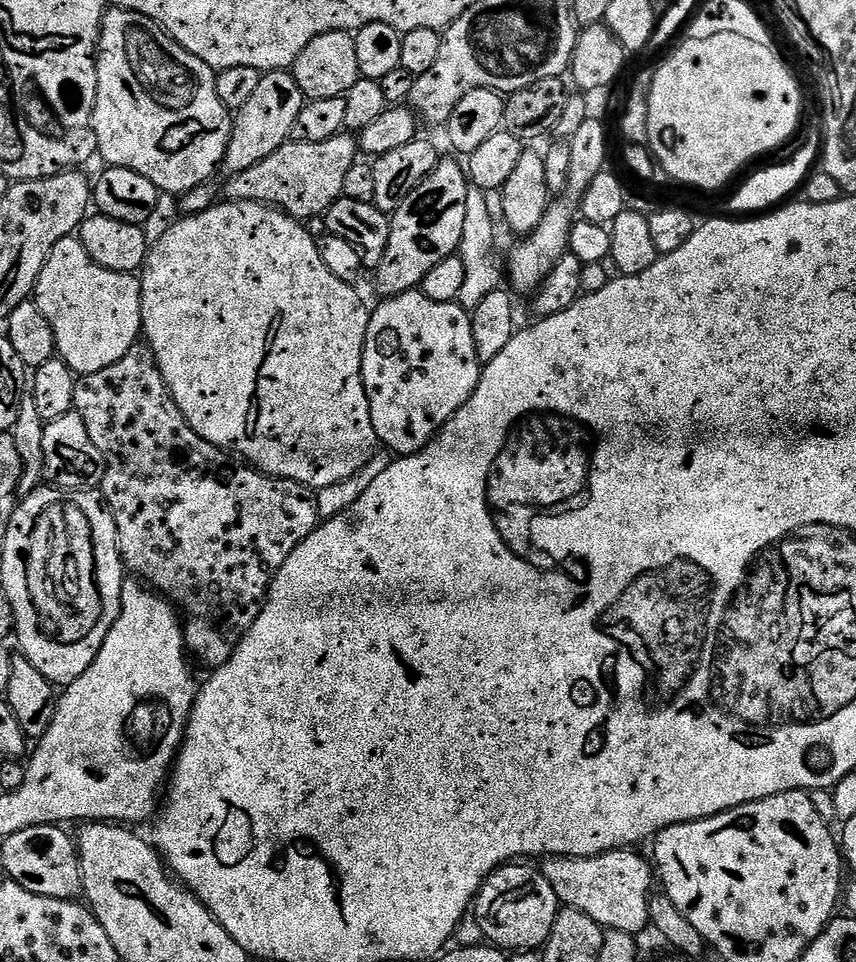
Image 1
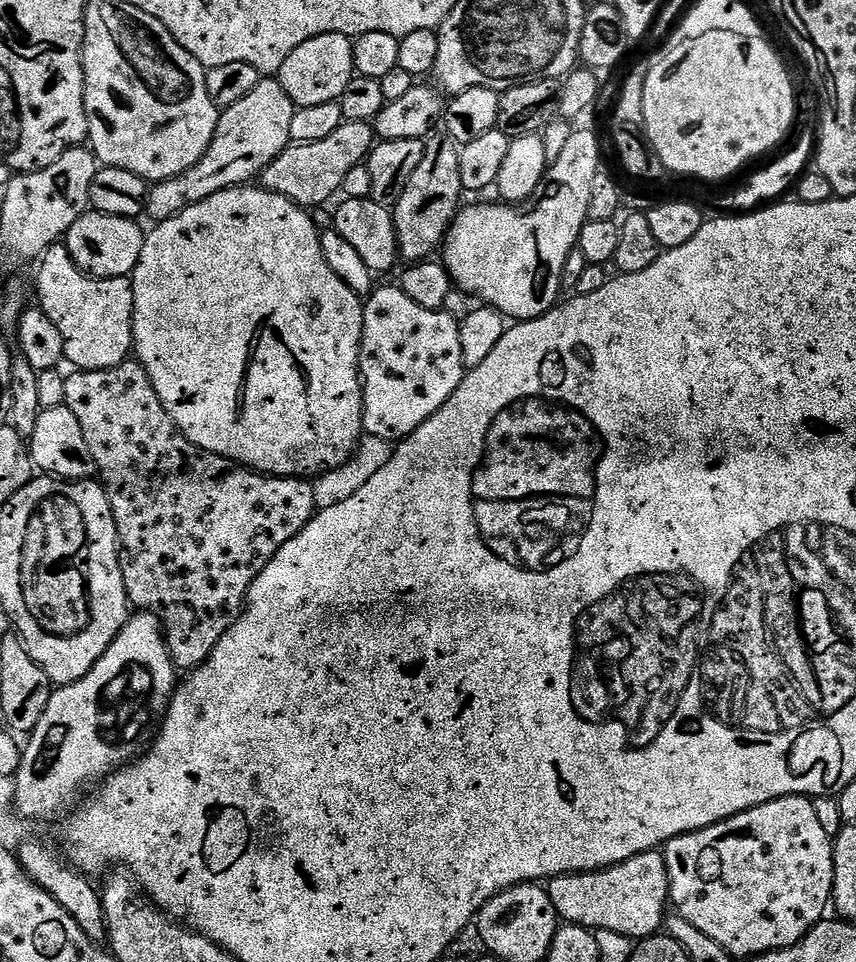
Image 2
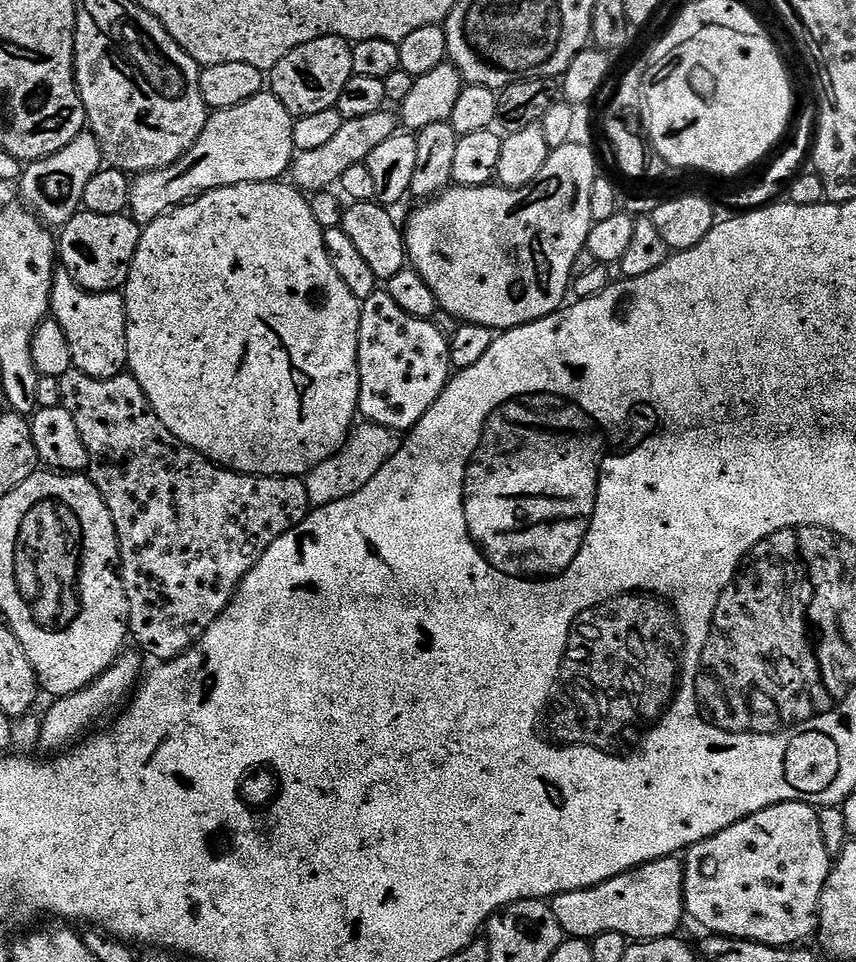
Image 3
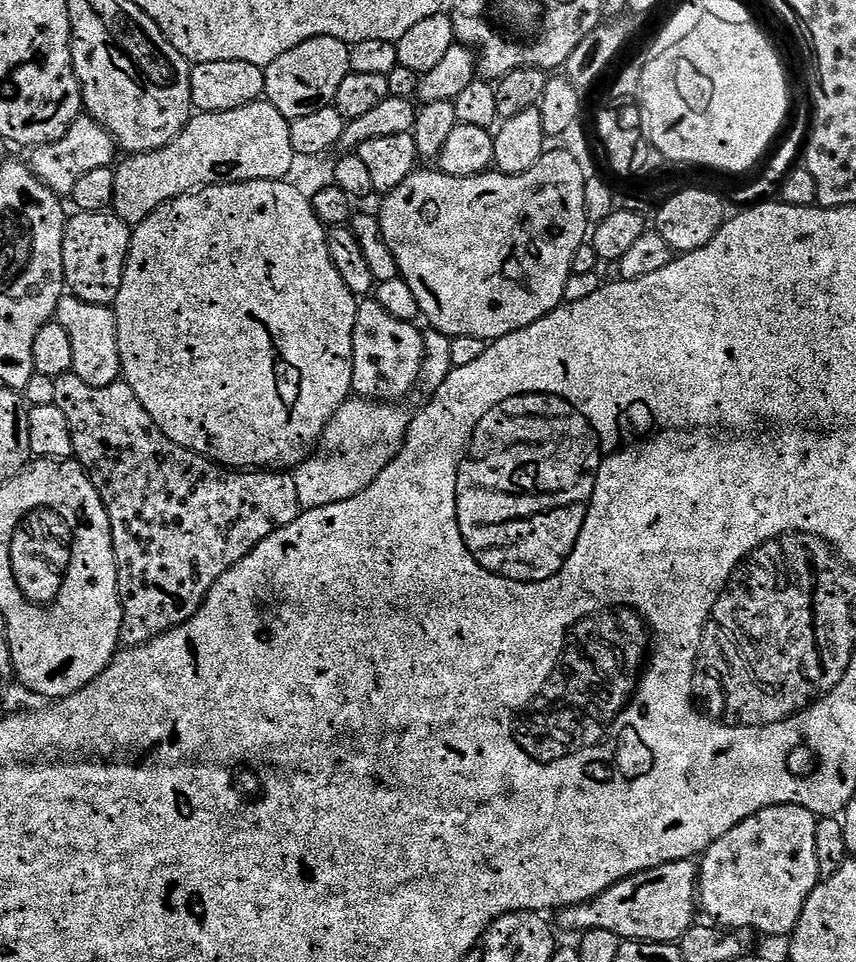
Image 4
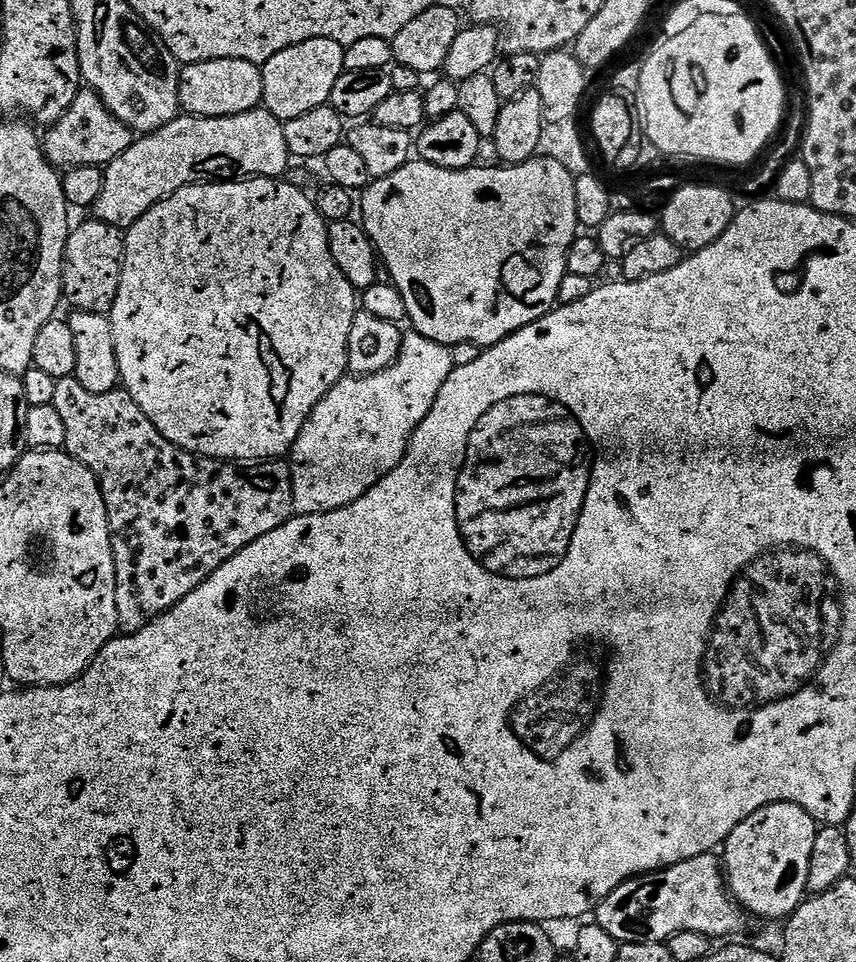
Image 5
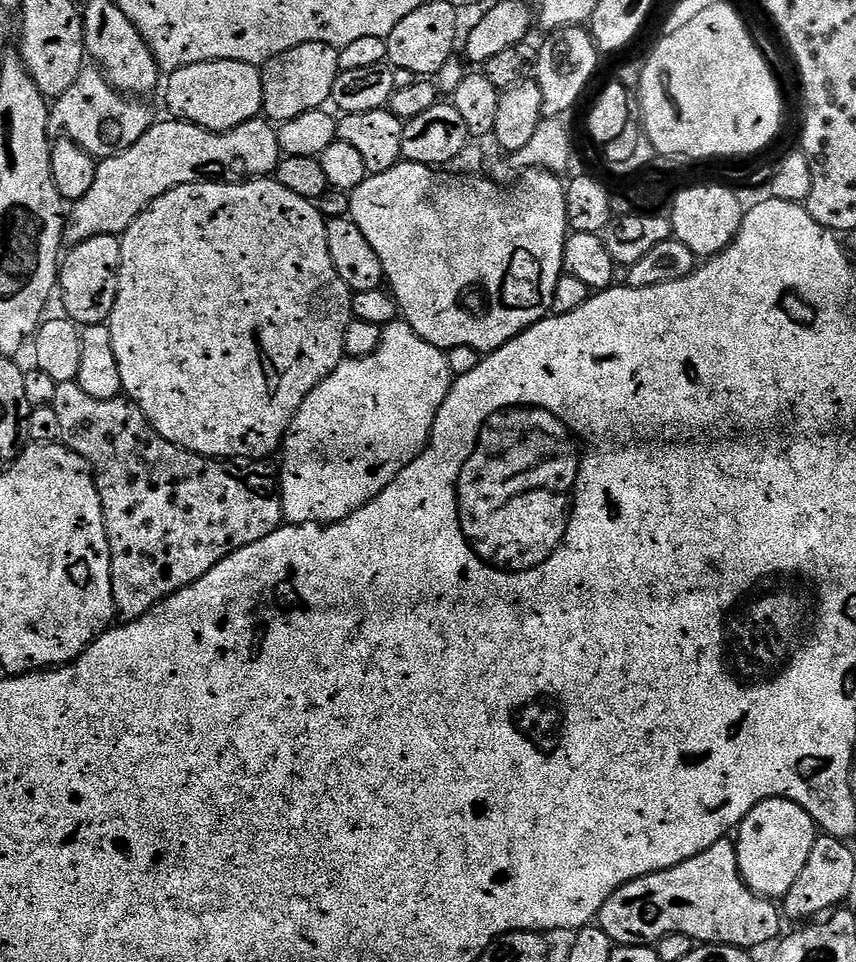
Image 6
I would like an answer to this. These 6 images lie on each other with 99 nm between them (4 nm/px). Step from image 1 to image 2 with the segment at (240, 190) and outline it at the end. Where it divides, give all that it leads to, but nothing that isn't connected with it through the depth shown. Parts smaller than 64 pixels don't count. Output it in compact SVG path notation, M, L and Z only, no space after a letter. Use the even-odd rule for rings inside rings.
M345 120L338 126L338 130L334 130L334 134L330 134L330 138L322 138L322 142L289 144L282 154L278 154L278 158L274 158L274 162L270 162L270 166L264 168L263 187L290 198L301 208L315 210L319 204L326 203L332 195L340 192L346 174L350 174L354 166L367 161L377 140L373 125L369 121Z

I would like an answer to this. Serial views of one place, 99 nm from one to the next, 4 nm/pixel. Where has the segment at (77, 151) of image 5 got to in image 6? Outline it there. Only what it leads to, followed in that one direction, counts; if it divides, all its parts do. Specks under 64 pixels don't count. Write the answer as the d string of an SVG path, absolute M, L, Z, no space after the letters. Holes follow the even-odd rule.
M86 66L78 74L74 86L51 101L48 135L74 142L97 158L113 156L134 146L134 142L138 142L138 138L142 138L142 134L152 127L154 117L144 103L143 99L117 92L99 68Z

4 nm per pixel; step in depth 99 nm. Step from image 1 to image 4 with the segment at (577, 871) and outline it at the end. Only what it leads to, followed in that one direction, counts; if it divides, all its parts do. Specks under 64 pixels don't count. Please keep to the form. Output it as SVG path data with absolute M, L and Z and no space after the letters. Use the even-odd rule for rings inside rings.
M679 860L678 862L663 864L657 868L651 868L645 872L639 872L625 880L620 880L613 888L608 888L600 896L595 896L594 899L588 900L585 904L575 904L569 908L559 909L558 917L560 916L561 926L568 932L577 931L576 933L583 934L590 930L610 930L610 934L618 934L621 941L638 940L642 944L671 944L673 942L679 942L686 934L686 930L692 927L694 921L697 919L696 912L698 916L698 868L691 860Z

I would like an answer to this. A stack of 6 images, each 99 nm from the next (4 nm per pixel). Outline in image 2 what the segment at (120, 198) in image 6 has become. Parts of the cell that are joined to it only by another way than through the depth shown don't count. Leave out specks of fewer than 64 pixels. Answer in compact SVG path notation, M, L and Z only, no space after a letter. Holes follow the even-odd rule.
M261 79L260 84L254 86L254 90L250 90L250 94L246 94L246 98L242 98L242 102L234 102L234 106L221 111L220 121L214 130L212 144L206 150L206 154L202 154L202 158L196 165L174 178L151 185L146 205L147 219L152 219L152 222L169 220L174 218L174 214L178 214L182 210L210 198L210 194L218 194L227 188L244 186L255 181L252 179L255 176L257 179L263 173L264 168L270 166L270 162L274 162L274 158L278 158L278 154L282 154L284 149L293 143L290 134L290 122L294 122L296 110L297 107L292 103L290 94L286 94L286 90L282 90L279 79Z

